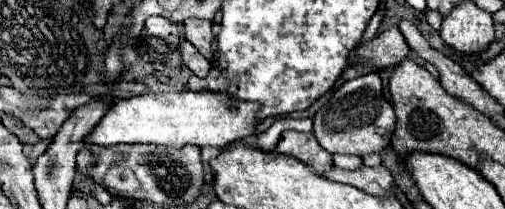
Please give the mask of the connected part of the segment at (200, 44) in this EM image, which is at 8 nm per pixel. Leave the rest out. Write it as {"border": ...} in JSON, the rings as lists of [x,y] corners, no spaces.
{"border":[[[186,20],[184,26],[186,26],[186,40],[192,42],[196,46],[196,50],[212,62],[214,60],[212,22],[208,22],[208,20]]]}

